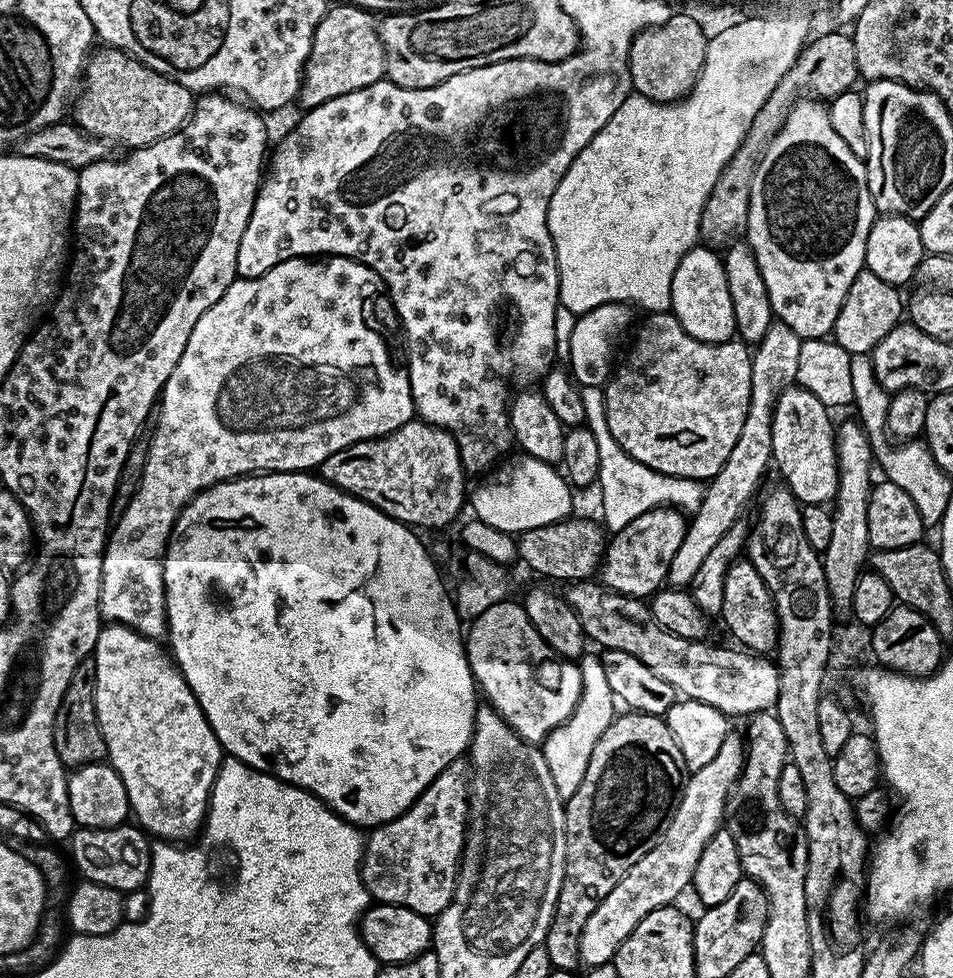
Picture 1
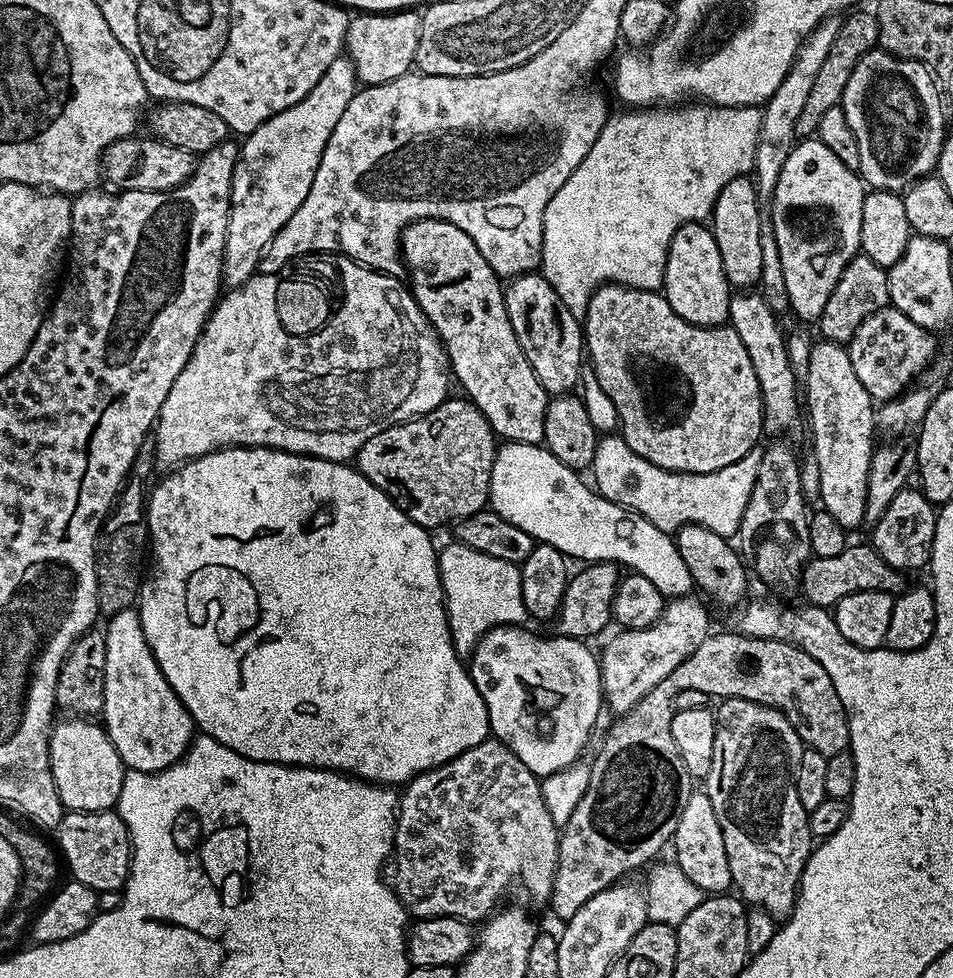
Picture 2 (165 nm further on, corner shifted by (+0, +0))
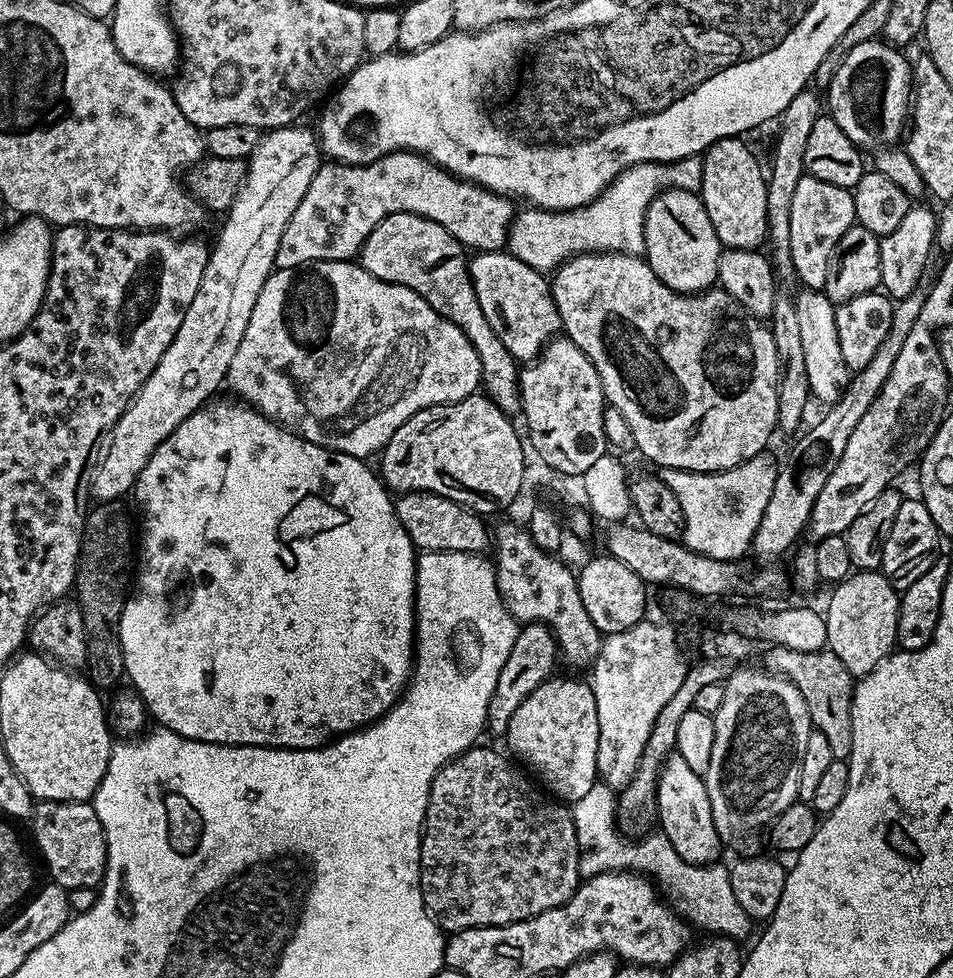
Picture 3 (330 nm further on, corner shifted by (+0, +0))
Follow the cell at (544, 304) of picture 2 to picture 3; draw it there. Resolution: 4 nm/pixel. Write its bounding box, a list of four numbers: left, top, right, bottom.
[468,250,561,362]

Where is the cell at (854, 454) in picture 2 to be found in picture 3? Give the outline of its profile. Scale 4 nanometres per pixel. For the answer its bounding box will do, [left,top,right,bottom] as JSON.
[794,287,850,406]

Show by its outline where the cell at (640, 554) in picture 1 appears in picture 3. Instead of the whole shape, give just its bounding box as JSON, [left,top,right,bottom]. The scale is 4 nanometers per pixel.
[486,624,558,737]

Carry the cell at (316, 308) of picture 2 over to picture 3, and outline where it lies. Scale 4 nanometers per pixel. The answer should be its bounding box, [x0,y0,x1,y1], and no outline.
[226,260,481,458]

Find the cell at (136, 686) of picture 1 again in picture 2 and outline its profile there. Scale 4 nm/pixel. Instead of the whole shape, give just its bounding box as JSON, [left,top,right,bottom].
[102,607,194,772]

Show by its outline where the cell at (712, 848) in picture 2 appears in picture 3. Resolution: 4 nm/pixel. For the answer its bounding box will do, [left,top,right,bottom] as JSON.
[656,755,722,864]

